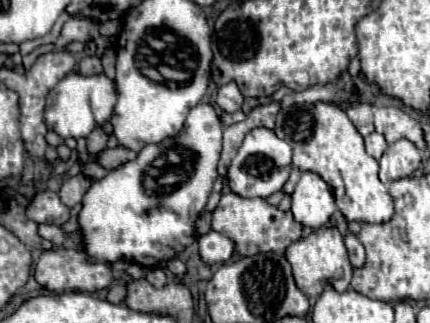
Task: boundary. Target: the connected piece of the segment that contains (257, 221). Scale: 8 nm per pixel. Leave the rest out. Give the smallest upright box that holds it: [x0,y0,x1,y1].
[212,191,302,255]

